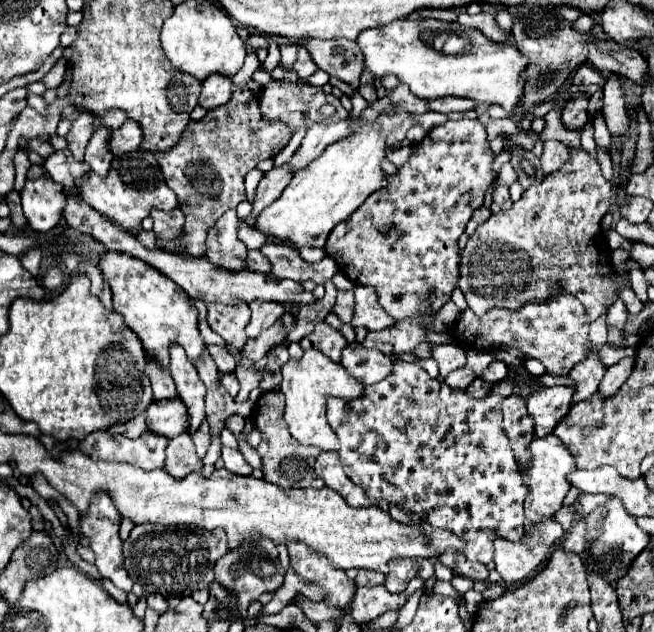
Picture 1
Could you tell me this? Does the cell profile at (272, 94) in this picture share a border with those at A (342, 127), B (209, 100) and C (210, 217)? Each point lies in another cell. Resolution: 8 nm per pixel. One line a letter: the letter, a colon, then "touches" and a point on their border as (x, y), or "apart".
A: touches (339, 120)
B: apart
C: touches (270, 119)

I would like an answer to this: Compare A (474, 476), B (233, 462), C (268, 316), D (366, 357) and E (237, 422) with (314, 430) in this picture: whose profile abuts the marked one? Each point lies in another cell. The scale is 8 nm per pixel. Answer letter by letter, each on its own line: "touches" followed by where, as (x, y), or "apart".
A: touches (327, 418)
B: apart
C: apart
D: touches (351, 374)
E: apart

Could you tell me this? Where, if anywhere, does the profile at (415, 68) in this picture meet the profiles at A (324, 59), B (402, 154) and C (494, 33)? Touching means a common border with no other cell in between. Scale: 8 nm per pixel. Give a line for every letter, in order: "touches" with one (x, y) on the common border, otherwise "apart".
A: touches (362, 53)
B: apart
C: touches (482, 33)

